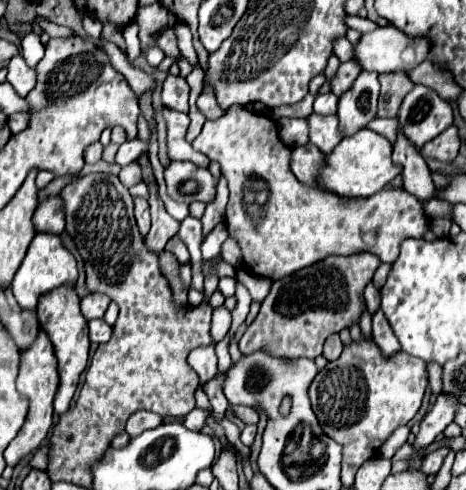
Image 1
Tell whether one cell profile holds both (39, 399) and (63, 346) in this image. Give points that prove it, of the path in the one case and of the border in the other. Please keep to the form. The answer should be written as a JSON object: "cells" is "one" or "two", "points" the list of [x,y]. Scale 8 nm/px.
{"cells":"two","points":[[41,330],[50,338],[57,359],[59,385],[53,400],[53,410],[55,413]]}

